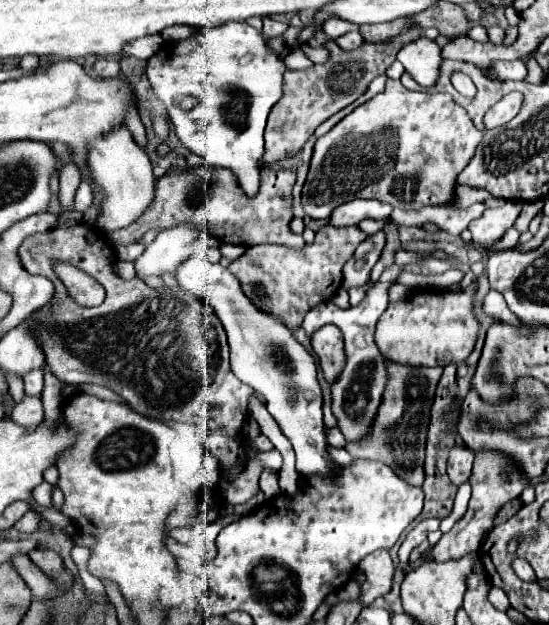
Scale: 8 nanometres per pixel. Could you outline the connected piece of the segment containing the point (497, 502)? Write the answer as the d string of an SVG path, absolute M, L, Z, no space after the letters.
M476 452L470 484L472 484L472 498L470 498L466 514L452 526L450 532L442 534L442 538L434 546L430 546L428 552L422 552L420 558L432 558L436 562L446 562L446 560L460 560L466 552L478 550L482 540L492 530L492 518L498 512L498 508L504 502L518 498L522 488L528 484L528 480L520 476L520 470L516 470L516 466L512 466L512 462L508 462L508 458L504 458L502 454Z

